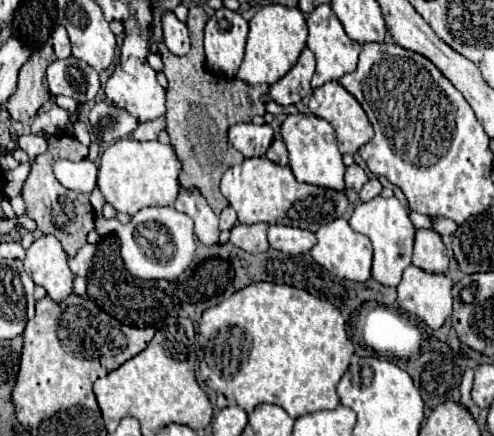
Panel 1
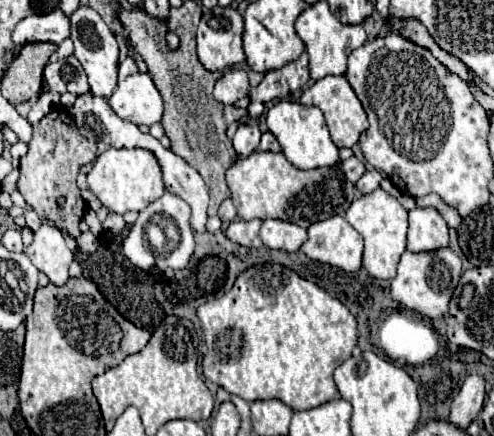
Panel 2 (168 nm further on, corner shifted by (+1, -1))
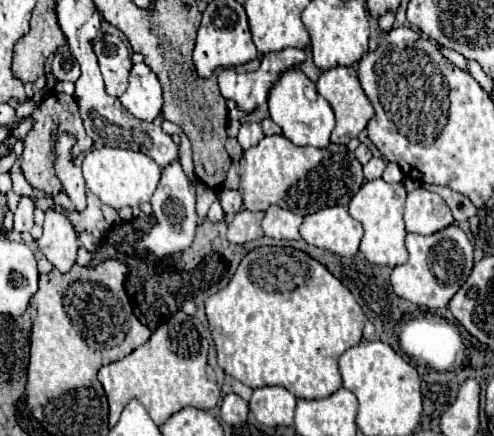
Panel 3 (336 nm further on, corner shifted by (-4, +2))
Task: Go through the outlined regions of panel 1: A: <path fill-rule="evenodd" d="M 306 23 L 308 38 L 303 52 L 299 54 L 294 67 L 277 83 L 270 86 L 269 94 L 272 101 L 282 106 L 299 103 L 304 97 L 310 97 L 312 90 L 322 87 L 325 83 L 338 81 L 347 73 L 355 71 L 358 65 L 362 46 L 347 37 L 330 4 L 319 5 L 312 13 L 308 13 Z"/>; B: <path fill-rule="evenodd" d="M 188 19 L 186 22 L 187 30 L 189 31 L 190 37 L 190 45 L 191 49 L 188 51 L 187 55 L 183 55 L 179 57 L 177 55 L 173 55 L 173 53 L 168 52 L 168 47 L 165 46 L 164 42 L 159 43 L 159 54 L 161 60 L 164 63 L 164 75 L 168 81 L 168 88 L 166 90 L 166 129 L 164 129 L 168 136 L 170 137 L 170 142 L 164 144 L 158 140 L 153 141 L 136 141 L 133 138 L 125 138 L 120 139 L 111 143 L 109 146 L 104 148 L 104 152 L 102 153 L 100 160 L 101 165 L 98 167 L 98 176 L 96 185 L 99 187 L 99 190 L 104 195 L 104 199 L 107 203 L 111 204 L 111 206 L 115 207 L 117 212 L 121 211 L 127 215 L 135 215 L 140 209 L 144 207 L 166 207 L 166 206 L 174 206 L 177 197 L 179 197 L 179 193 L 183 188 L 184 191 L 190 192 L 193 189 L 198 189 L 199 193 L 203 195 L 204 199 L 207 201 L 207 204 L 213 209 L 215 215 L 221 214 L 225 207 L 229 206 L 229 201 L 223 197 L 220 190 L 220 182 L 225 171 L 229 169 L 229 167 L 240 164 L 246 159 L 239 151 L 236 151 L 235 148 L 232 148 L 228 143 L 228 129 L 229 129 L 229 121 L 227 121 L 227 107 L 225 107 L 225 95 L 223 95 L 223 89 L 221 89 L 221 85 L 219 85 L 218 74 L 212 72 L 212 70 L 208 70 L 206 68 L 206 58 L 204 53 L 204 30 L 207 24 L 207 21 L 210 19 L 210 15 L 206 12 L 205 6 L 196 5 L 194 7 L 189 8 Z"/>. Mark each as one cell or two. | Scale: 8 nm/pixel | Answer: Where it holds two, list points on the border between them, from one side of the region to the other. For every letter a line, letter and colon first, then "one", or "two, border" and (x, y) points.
A: two, border (305, 46), (315, 57), (315, 69), (309, 83), (312, 89)
B: two, border (169, 142), (181, 163), (178, 179), (182, 187)

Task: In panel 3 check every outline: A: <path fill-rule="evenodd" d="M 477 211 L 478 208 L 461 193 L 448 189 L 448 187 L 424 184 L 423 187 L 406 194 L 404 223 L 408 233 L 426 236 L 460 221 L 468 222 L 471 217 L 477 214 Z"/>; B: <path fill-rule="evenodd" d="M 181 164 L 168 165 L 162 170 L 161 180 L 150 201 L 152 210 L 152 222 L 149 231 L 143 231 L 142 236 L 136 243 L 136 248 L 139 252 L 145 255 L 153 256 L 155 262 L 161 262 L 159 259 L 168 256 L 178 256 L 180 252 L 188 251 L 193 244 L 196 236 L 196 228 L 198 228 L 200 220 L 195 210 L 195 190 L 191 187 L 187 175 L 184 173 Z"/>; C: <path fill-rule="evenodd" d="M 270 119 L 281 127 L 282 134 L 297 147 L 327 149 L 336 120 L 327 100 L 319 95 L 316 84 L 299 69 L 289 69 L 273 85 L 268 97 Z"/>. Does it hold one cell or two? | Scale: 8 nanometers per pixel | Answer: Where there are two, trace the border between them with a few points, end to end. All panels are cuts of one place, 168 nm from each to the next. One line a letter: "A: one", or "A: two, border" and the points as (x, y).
A: two, border (422, 187), (436, 192), (444, 200), (456, 222)
B: one
C: one

